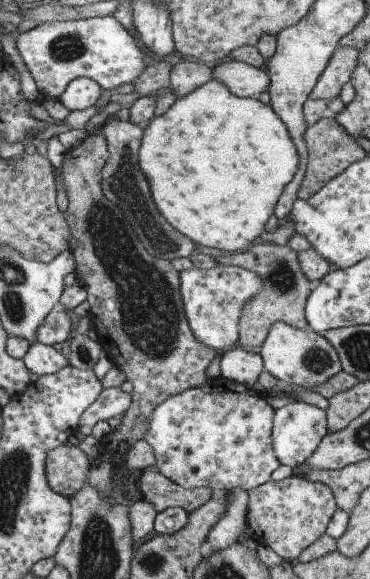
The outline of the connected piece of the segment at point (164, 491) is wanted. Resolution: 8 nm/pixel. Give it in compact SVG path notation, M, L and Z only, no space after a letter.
M141 471L138 491L141 499L149 501L157 512L178 507L187 514L200 508L212 494L205 486L193 489L181 487L157 471Z

